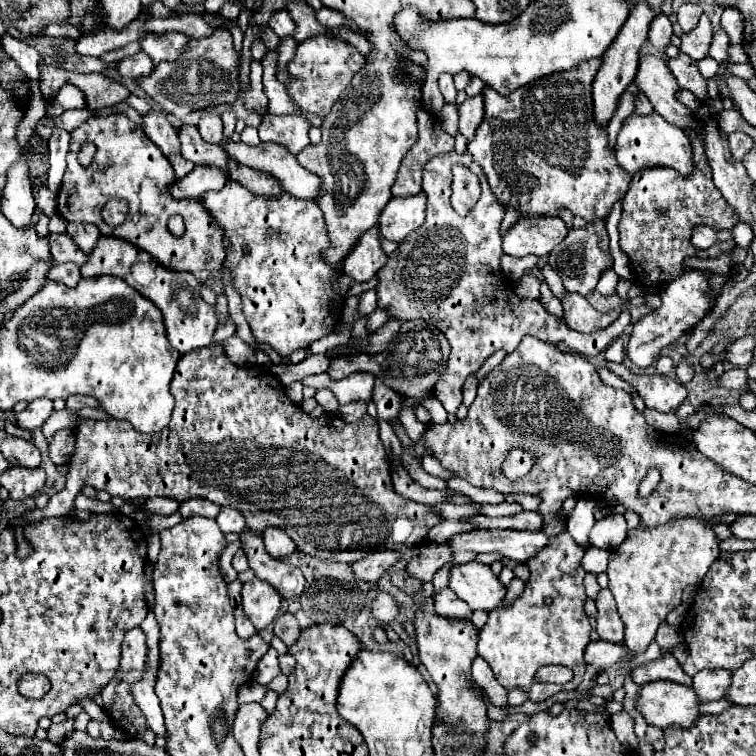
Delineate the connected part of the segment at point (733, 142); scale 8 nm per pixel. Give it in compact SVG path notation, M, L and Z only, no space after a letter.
M742 131L730 133L730 135L728 135L728 143L730 143L730 151L732 151L734 161L742 161L744 155L746 155L755 144L752 138L748 137L746 133L742 133Z

